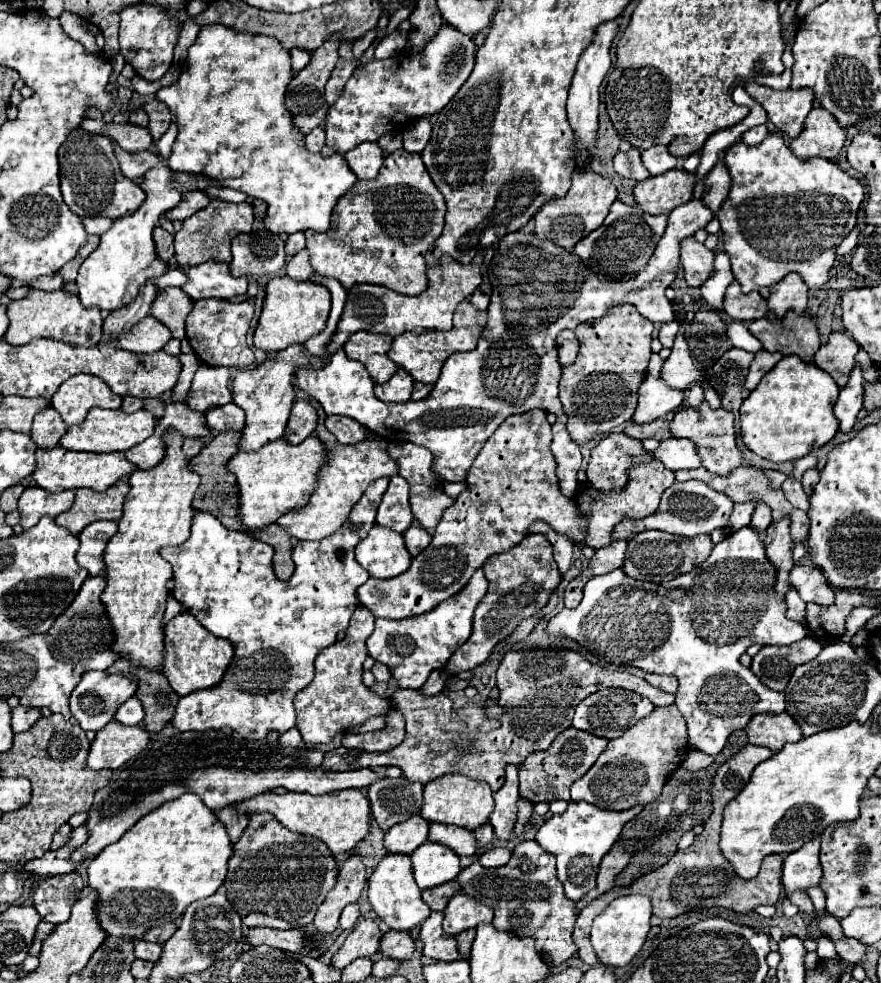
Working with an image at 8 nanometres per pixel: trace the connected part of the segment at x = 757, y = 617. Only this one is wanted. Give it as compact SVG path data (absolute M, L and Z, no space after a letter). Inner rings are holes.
M747 526L737 532L729 532L723 542L715 544L711 556L701 566L693 568L685 576L677 576L671 582L637 582L623 570L591 578L585 584L581 604L573 610L563 608L555 618L551 618L547 632L577 640L603 662L611 662L615 666L635 666L655 674L673 674L679 680L675 704L687 722L689 746L703 754L717 756L729 734L745 728L751 716L761 712L779 714L785 710L783 692L763 686L763 682L739 662L739 656L751 644L793 644L805 636L801 624L785 618L785 602L777 602L777 598L773 598L773 582L775 570L765 558L763 542L759 534Z

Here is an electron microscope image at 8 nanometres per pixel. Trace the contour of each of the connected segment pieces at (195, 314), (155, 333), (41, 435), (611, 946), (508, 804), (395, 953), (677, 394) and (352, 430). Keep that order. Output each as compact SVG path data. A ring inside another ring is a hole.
M197 300L187 318L187 340L201 362L209 366L225 366L231 370L247 370L255 366L255 356L245 342L249 322L253 318L253 302L225 302L225 300Z
M147 316L143 320L139 320L129 332L123 332L117 342L123 350L129 352L137 352L137 354L149 354L149 352L157 352L165 346L165 342L169 342L171 332L167 326L163 326L159 320L155 320L153 316Z
M45 408L35 416L31 438L39 448L51 448L57 446L61 436L69 430L69 426L63 422L61 414L55 408Z
M641 894L619 896L613 900L595 920L591 928L591 942L601 964L607 966L627 966L633 956L641 950L647 932L651 928L651 900Z
M507 766L507 782L495 792L495 810L489 816L489 822L495 828L495 836L499 840L509 840L513 826L517 822L517 801L519 800L519 778L517 768Z
M389 930L381 938L381 952L395 960L409 960L415 952L415 942L409 932L403 930Z
M647 376L639 386L637 410L633 414L633 424L647 424L655 418L661 418L673 410L677 410L685 402L683 390L667 386L661 378Z
M331 416L325 420L325 426L331 434L335 434L335 438L341 442L341 444L359 444L363 440L367 440L367 430L351 420L351 418L345 418L345 416Z

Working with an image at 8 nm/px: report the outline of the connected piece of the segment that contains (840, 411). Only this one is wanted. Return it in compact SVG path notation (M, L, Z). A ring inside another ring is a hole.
M855 366L851 372L851 378L845 388L841 388L839 398L833 406L833 412L839 420L839 430L841 432L851 432L857 420L859 410L863 408L863 378L861 378L861 368Z

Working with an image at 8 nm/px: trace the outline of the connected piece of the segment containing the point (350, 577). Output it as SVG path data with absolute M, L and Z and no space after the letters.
M377 478L369 484L361 500L351 510L351 522L343 524L341 530L331 534L325 540L298 541L292 551L295 564L293 576L285 580L277 580L273 576L271 566L271 546L253 540L245 532L233 532L225 528L215 516L197 512L193 518L193 534L187 542L179 546L161 548L159 554L173 566L173 588L171 596L181 602L181 606L193 614L201 626L205 626L211 634L219 638L227 638L235 646L235 658L231 662L231 670L225 672L221 684L209 690L199 690L189 696L179 698L173 726L181 732L205 732L219 728L233 728L243 738L263 740L271 730L279 734L287 732L295 726L295 708L293 698L299 690L303 690L315 674L313 662L315 658L329 646L335 644L337 632L349 626L349 618L358 607L357 586L367 582L369 572L361 568L355 560L355 546L359 540L367 536L367 532L375 526L377 506L381 496L385 494L389 478Z

